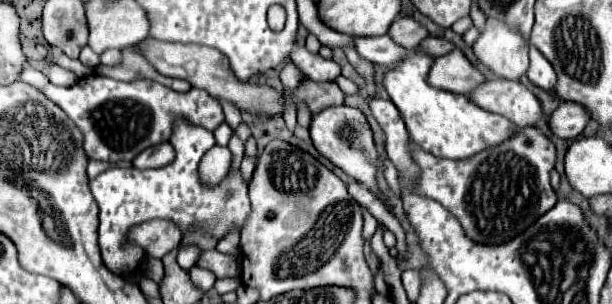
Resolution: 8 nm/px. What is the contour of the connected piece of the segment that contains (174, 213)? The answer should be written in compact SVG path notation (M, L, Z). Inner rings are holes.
M178 117L174 121L170 145L174 147L176 157L166 167L144 171L138 171L136 167L110 167L108 171L100 173L96 179L90 181L90 191L100 207L98 245L106 267L114 275L130 277L136 275L144 265L146 251L142 251L140 247L134 247L134 251L124 251L124 237L132 225L152 219L170 219L178 225L182 235L190 229L198 229L220 241L232 231L242 231L250 217L248 185L240 169L232 169L218 185L206 185L200 181L198 165L204 151L214 145L212 131L206 131Z

